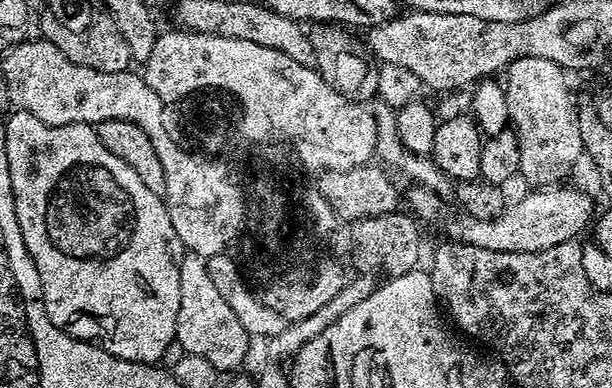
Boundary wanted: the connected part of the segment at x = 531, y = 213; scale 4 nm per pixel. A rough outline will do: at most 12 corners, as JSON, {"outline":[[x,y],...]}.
{"outline":[[577,189],[512,200],[493,220],[466,218],[458,240],[532,253],[578,238],[595,215]]}

